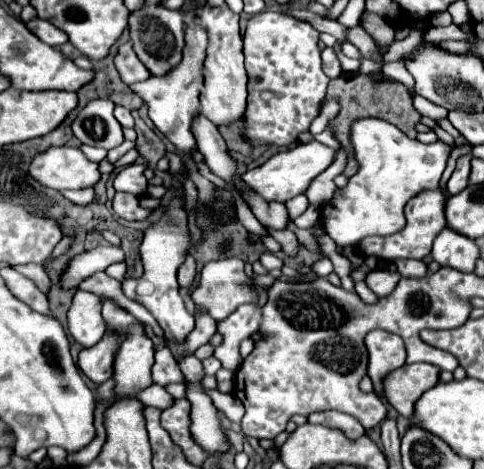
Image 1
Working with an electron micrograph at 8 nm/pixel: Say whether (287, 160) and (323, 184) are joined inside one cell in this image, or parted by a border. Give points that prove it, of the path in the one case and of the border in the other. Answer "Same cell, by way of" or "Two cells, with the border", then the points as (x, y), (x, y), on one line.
Two cells, with the border (306, 194), (312, 181), (318, 175), (327, 171), (328, 167), (332, 166), (337, 150)

